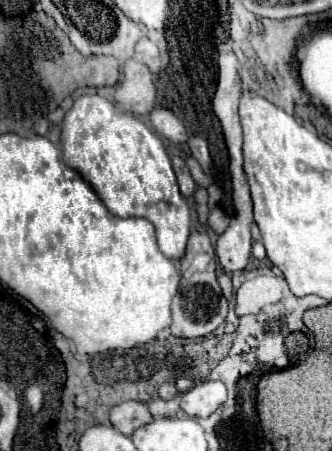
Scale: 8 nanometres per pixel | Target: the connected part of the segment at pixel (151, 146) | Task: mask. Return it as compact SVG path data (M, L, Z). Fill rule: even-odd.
M81 95L75 105L65 113L61 131L61 151L67 167L79 171L91 189L99 195L103 205L117 217L143 217L155 225L157 243L163 255L169 259L181 259L191 229L191 215L187 201L179 193L179 185L171 167L171 159L161 143L161 139L137 117L121 111L111 101L99 95Z

